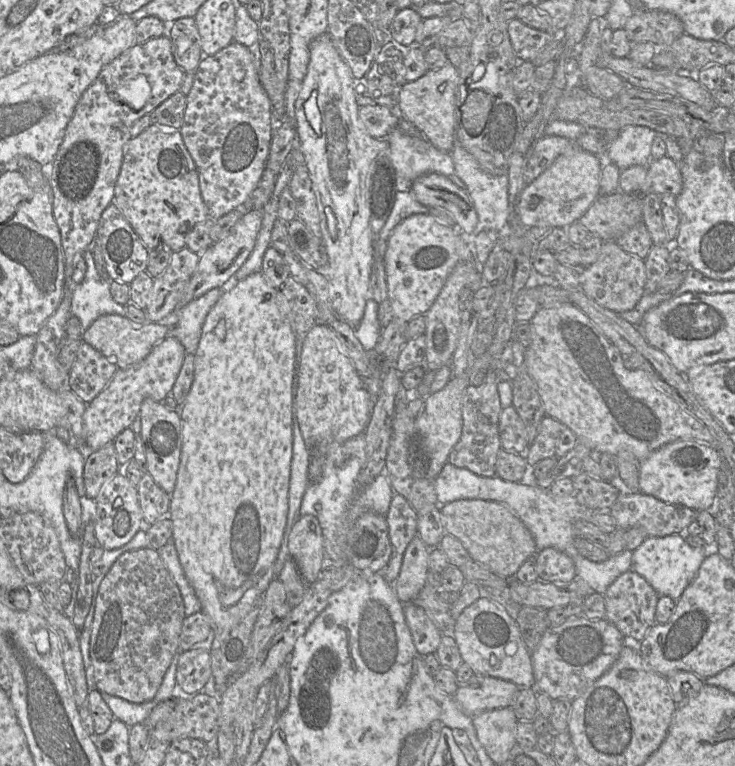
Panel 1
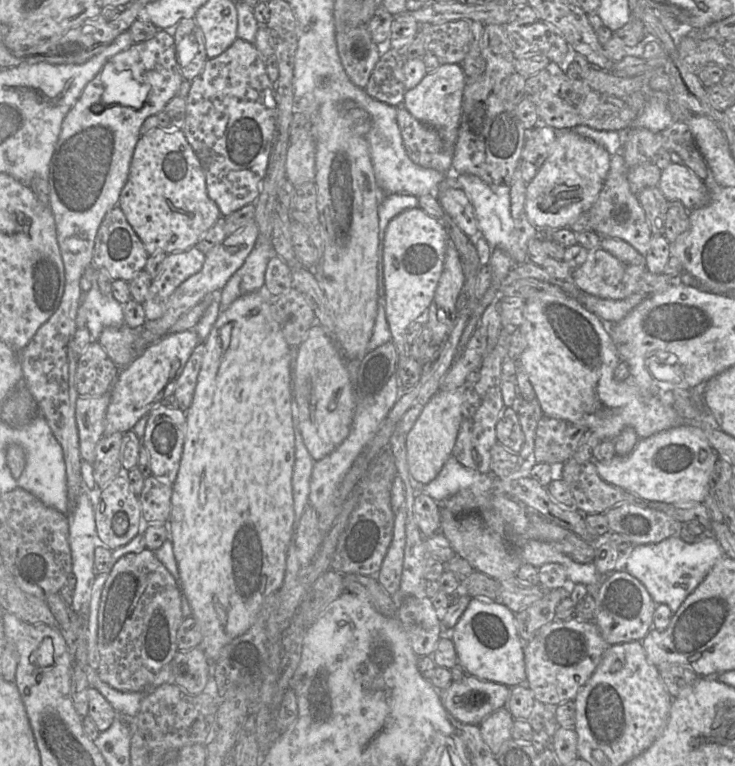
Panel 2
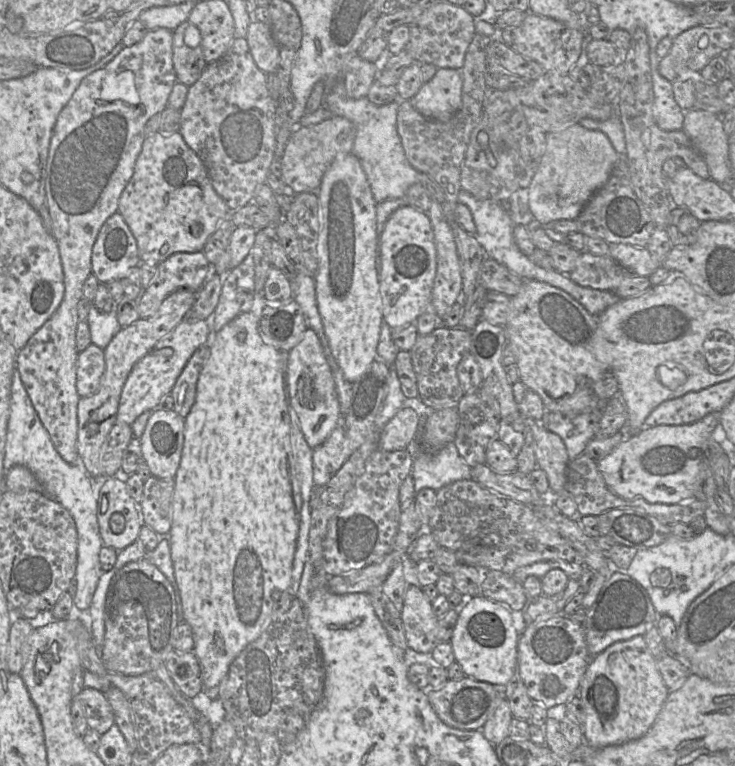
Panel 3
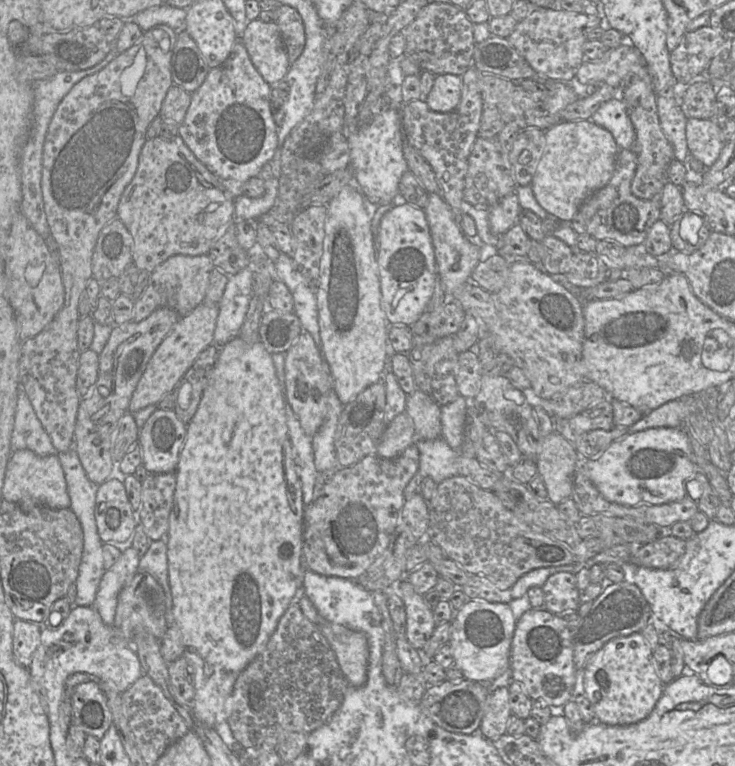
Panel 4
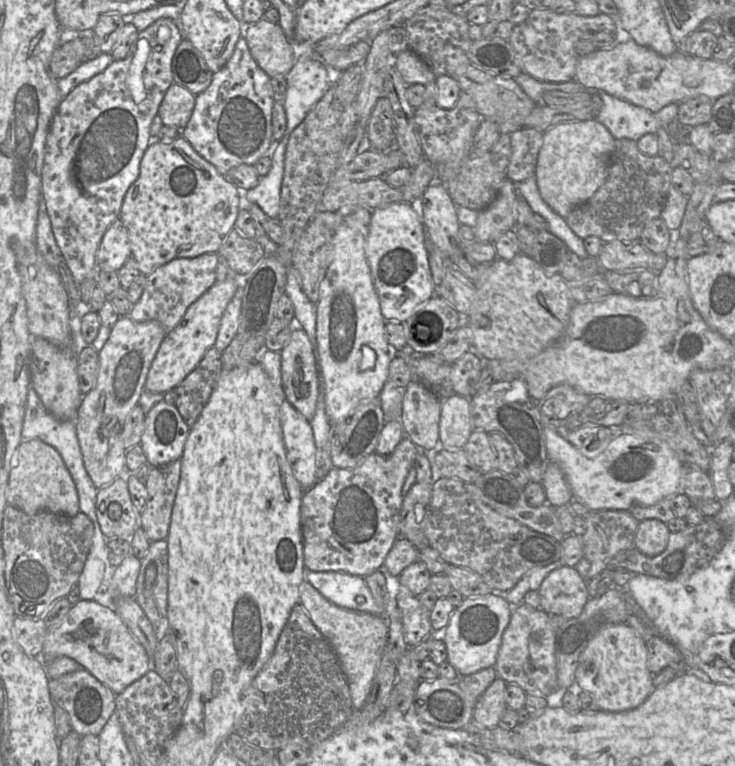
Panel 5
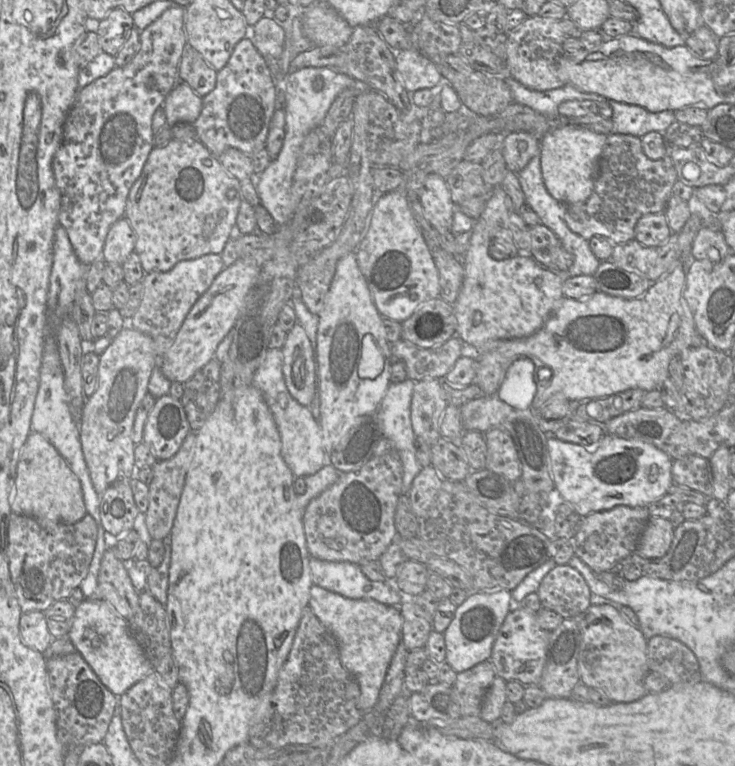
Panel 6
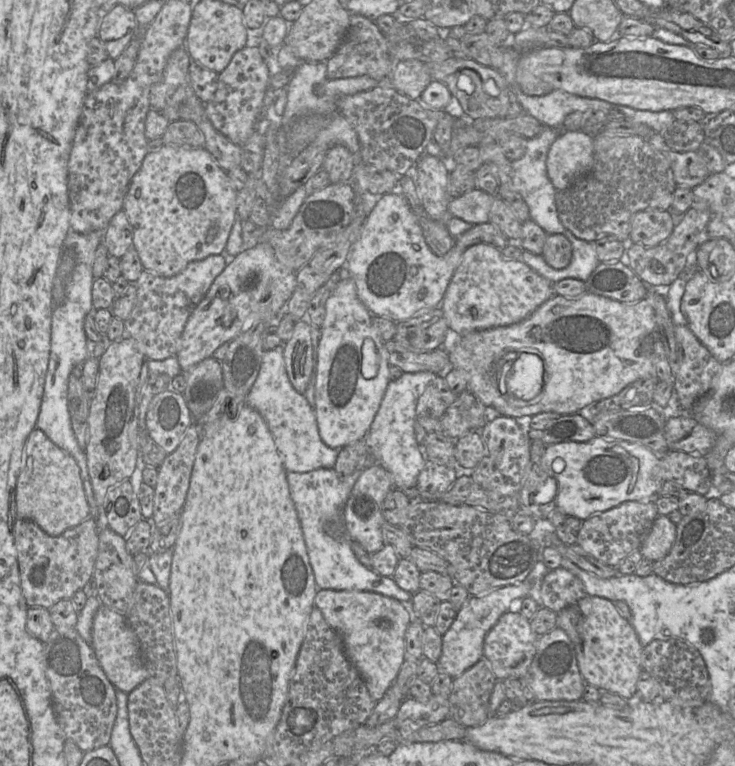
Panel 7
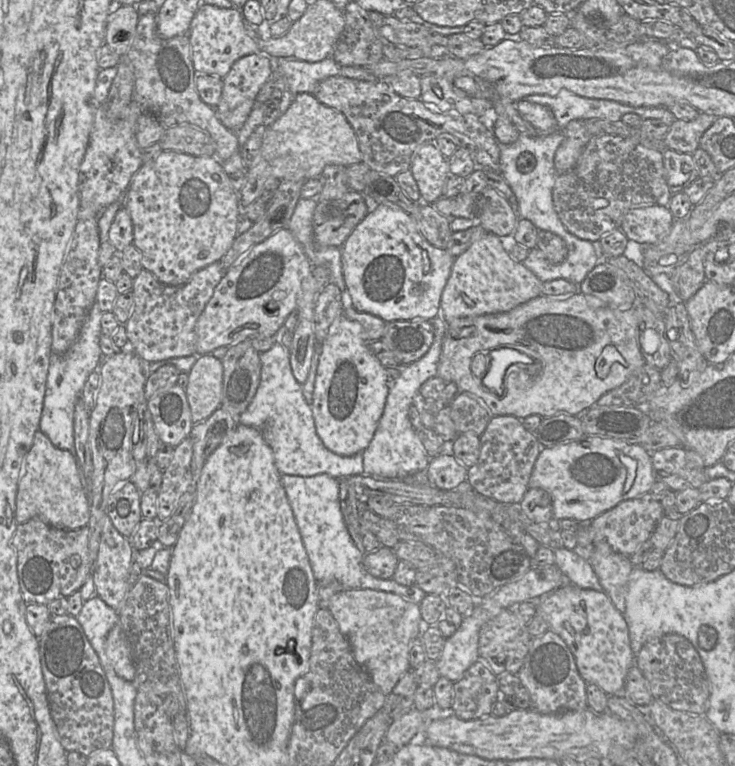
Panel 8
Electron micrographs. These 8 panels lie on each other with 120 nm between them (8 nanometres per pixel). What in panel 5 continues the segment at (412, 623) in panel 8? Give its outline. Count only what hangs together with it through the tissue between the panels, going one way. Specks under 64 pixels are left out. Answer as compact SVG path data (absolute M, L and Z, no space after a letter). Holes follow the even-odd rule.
M305 580L299 588L299 603L334 650L349 686L352 707L361 710L371 692L375 673L388 643L387 618L341 608L327 600Z

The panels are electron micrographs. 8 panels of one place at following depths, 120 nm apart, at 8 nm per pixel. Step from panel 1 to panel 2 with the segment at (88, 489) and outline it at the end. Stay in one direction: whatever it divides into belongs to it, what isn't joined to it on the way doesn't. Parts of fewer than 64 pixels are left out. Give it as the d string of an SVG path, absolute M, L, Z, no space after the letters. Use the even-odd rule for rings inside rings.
M123 433L104 436L96 445L93 477L97 487L103 488L123 473L121 447Z

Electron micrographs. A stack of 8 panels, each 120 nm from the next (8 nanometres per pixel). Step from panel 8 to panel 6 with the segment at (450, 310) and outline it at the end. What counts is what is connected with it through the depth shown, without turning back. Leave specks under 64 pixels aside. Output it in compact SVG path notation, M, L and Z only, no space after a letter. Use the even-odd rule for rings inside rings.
M502 186L492 190L484 211L475 221L469 247L462 258L464 279L453 303L456 334L475 348L491 340L520 339L534 334L564 297L564 281L554 272L539 267L529 254L517 254L505 260L490 257L492 237L498 228L506 227L511 210L511 202Z

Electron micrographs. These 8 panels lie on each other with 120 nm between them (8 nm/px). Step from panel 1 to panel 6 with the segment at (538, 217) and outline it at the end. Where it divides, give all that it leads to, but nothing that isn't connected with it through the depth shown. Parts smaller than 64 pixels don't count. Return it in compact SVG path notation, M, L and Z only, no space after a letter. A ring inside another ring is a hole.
M575 126L554 129L540 141L541 172L549 194L563 205L586 201L599 173L600 157L607 135Z

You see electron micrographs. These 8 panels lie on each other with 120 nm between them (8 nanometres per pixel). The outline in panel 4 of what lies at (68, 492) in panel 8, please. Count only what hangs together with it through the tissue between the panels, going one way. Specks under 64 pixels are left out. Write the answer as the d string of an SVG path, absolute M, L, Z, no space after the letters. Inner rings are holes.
M28 449L12 453L6 467L2 495L4 500L18 504L24 511L38 505L52 509L70 508L65 475L58 456L39 456Z

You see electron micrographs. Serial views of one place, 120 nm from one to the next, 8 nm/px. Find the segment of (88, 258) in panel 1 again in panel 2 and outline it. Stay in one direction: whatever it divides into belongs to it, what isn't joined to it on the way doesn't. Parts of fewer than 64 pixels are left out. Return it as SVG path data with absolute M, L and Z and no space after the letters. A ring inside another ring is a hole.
M97 269L92 276L91 289L84 293L81 304L86 309L86 328L90 332L91 342L98 342L106 327L121 327L125 324L123 305L113 296L104 296L98 286Z

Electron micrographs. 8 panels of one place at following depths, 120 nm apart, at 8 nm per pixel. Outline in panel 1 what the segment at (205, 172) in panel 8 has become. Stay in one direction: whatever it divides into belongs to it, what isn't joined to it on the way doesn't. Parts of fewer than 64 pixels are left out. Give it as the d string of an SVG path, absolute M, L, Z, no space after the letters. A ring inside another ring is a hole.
M151 124L127 142L113 203L149 251L164 246L176 252L185 247L185 237L192 228L210 218L201 196L196 165L180 131Z

